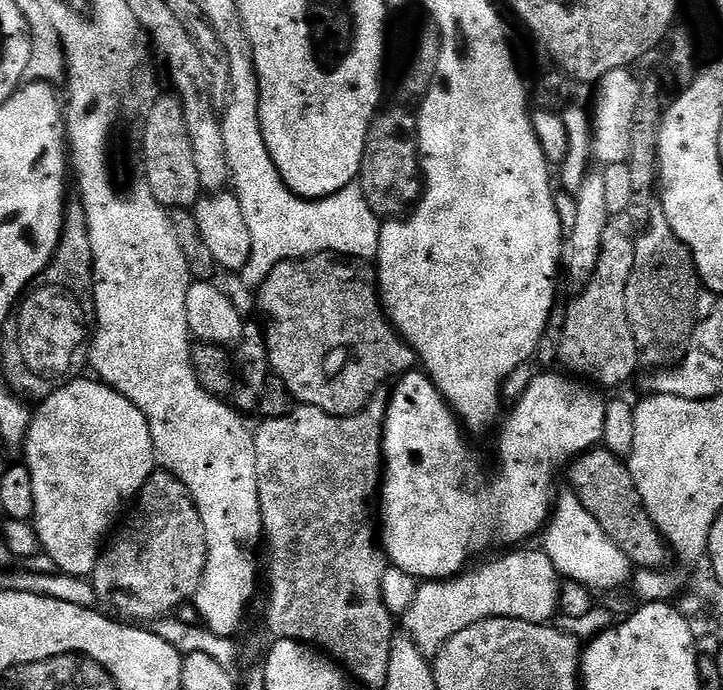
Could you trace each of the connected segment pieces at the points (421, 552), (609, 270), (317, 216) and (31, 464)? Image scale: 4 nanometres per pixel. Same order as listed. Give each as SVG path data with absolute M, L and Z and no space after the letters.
M423 371L405 372L395 381L396 389L391 389L384 419L382 487L378 492L378 524L382 529L384 554L391 567L420 582L446 580L465 571L468 555L476 556L495 544L516 546L531 541L528 540L531 536L539 537L543 533L554 507L552 479L556 471L560 467L561 471L580 453L597 447L603 441L608 413L608 404L595 387L564 376L534 376L529 389L511 405L512 413L503 417L504 425L503 420L499 425L500 449L496 452L496 473L492 481L485 488L472 489L468 489L472 456L464 441L461 421L454 415L448 401Z
M611 230L603 234L597 265L583 285L585 288L568 308L568 317L560 328L558 353L559 363L564 363L569 373L577 372L572 374L587 378L601 389L626 383L638 365L634 334L626 318L626 282L630 282L630 270L634 268L634 242Z
M236 154L229 157L229 173L233 183L236 182L248 194L244 198L247 207L254 208L251 234L252 256L255 261L269 259L271 263L280 263L325 254L355 258L357 261L375 261L382 220L374 214L374 210L370 210L366 194L362 194L359 183L347 184L342 190L338 190L338 194L328 196L325 200L309 202L297 198L289 191L271 161L263 163L240 164Z
M73 379L51 396L44 397L37 407L41 408L35 409L32 425L28 427L28 438L22 449L28 473L32 475L31 519L34 521L39 547L43 554L45 552L57 564L53 565L63 575L81 578L91 577L102 545L113 531L117 523L116 515L123 510L124 503L127 500L128 503L135 501L144 483L158 468L150 426L142 410L138 410L138 406L131 404L124 395L115 392L99 379L91 379Z

